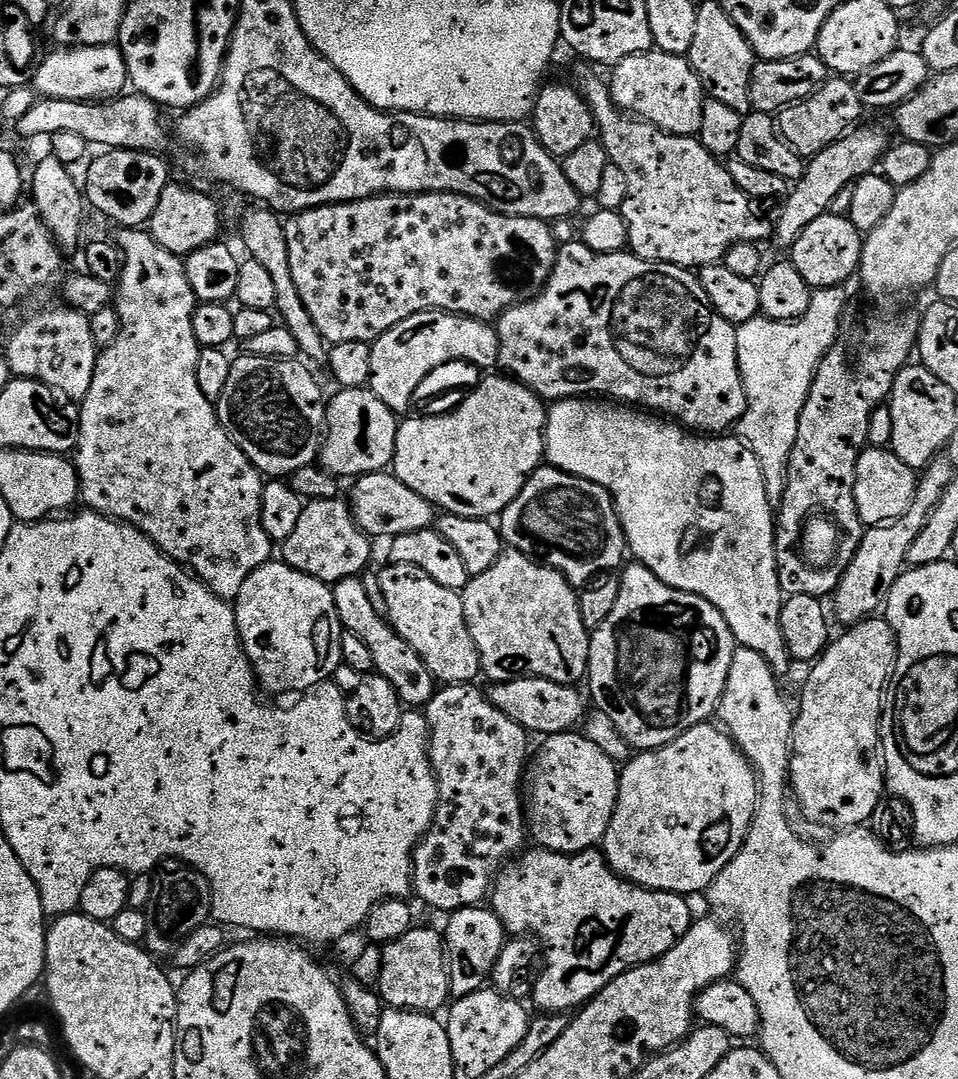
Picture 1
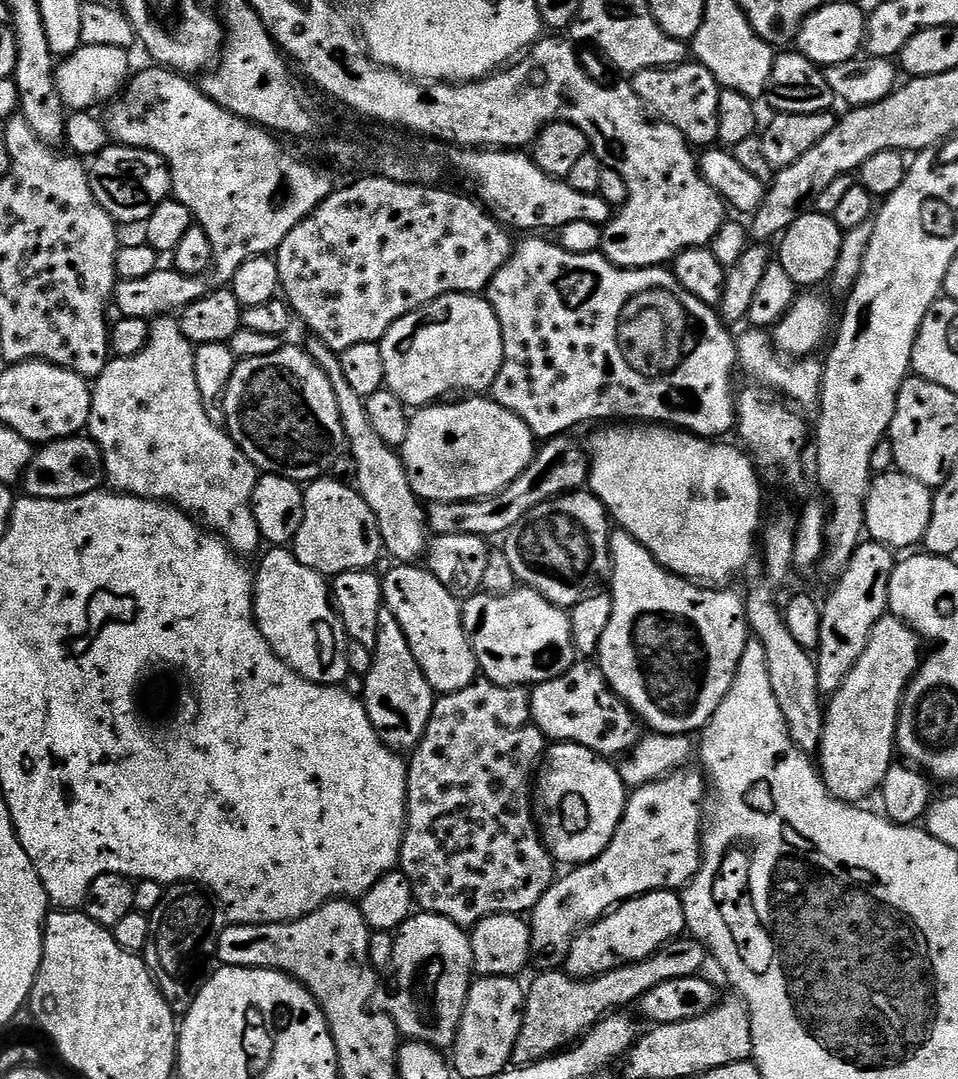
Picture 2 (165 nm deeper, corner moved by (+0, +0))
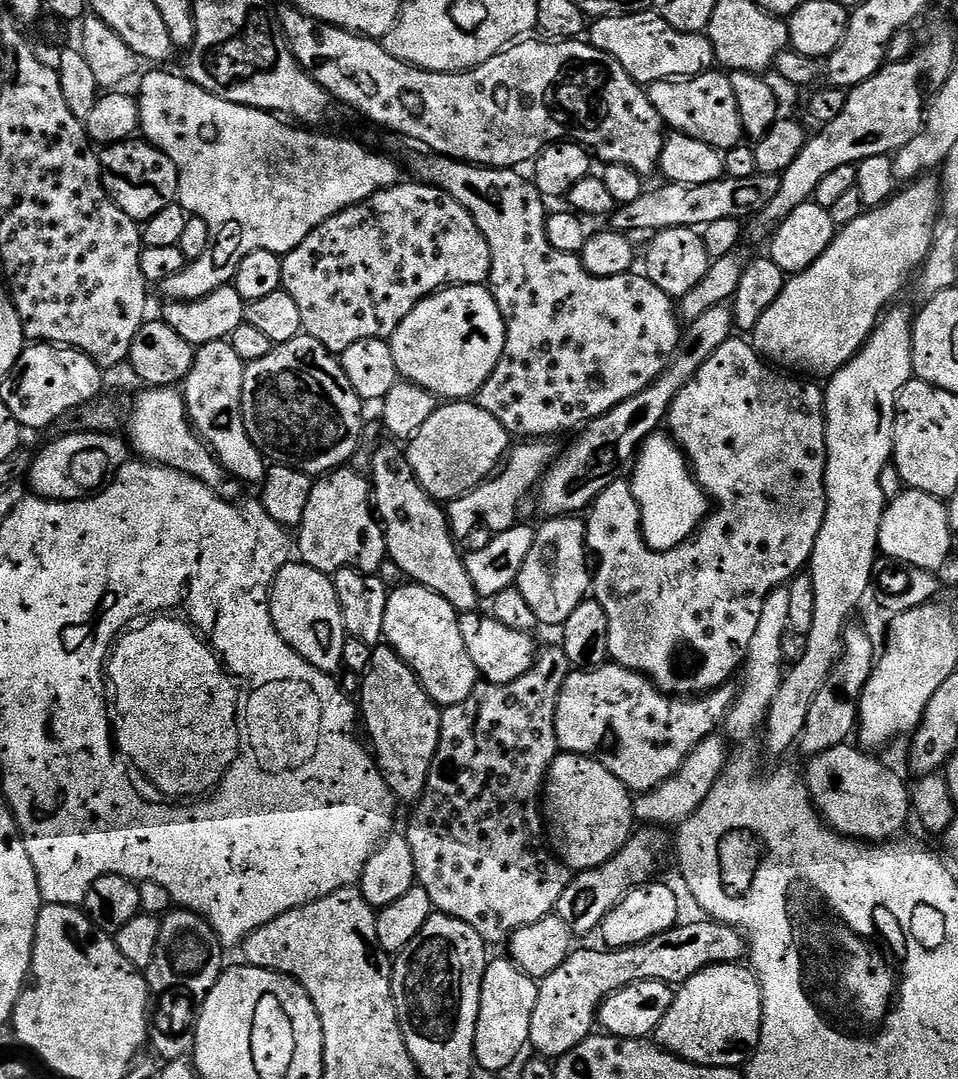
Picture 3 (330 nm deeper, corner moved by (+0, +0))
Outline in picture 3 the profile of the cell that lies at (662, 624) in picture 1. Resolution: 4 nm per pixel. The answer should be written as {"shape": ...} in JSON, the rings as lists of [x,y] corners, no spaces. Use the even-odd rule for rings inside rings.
{"shape":[[[733,338],[727,340],[722,346],[718,346],[718,350],[714,350],[714,354],[710,358],[710,362],[706,362],[706,366],[702,366],[702,370],[698,370],[698,374],[694,374],[694,378],[688,385],[684,387],[681,392],[674,398],[672,403],[672,409],[668,411],[668,419],[666,421],[667,427],[670,429],[671,435],[675,437],[681,448],[684,449],[689,461],[690,467],[695,475],[696,481],[700,483],[701,488],[708,493],[709,497],[713,501],[720,500],[720,509],[709,511],[705,516],[703,524],[696,529],[695,536],[692,539],[685,542],[685,544],[678,544],[676,547],[671,548],[668,552],[655,552],[652,547],[644,541],[644,533],[640,531],[640,507],[638,502],[634,498],[632,493],[631,483],[627,479],[618,478],[610,485],[606,490],[602,490],[602,494],[592,503],[592,507],[586,516],[586,531],[588,534],[588,547],[591,555],[600,559],[600,565],[595,565],[594,568],[594,598],[602,606],[602,610],[606,610],[606,618],[610,622],[610,646],[608,647],[609,657],[615,663],[621,664],[623,668],[629,668],[635,672],[641,672],[643,676],[648,677],[661,692],[666,692],[674,696],[681,698],[692,698],[697,694],[703,694],[712,691],[714,688],[720,687],[722,684],[727,684],[733,679],[732,675],[737,675],[738,669],[745,663],[748,647],[750,646],[750,638],[754,638],[754,630],[758,630],[758,618],[762,618],[762,608],[766,606],[766,598],[775,588],[787,585],[791,581],[793,576],[799,576],[805,571],[806,565],[812,559],[812,551],[814,550],[814,542],[818,538],[818,534],[822,530],[822,522],[826,518],[826,486],[824,485],[824,479],[826,478],[826,454],[828,453],[828,447],[826,446],[826,422],[824,421],[824,388],[819,383],[813,382],[808,378],[793,378],[788,374],[781,374],[779,371],[773,370],[762,359],[759,352],[747,339],[739,340],[739,338]]]}

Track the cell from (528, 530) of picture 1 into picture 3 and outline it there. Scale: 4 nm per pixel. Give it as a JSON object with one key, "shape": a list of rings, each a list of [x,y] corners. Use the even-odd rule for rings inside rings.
{"shape":[[[569,514],[566,516],[554,516],[543,521],[544,525],[539,525],[536,528],[536,537],[534,538],[534,546],[530,548],[530,555],[526,558],[525,565],[522,566],[522,574],[518,574],[515,587],[520,589],[522,598],[526,598],[527,604],[530,606],[530,610],[534,610],[537,621],[541,625],[543,624],[556,624],[556,626],[562,626],[566,622],[566,618],[570,618],[570,614],[574,614],[574,610],[578,610],[578,606],[589,595],[590,589],[594,584],[594,576],[590,571],[590,564],[588,568],[588,560],[590,561],[590,549],[588,547],[588,534],[586,531],[586,524],[579,515]]]}

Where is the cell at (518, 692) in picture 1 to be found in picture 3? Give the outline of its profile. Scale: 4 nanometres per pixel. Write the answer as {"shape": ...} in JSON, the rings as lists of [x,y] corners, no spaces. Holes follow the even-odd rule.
{"shape":[[[609,662],[591,670],[573,670],[562,686],[556,711],[556,737],[561,753],[572,752],[575,756],[591,756],[606,770],[610,770],[623,782],[629,793],[652,792],[659,784],[676,775],[686,758],[704,739],[713,735],[716,728],[728,719],[728,711],[738,695],[735,683],[722,684],[699,698],[681,698],[661,692],[641,672],[623,668]]]}

